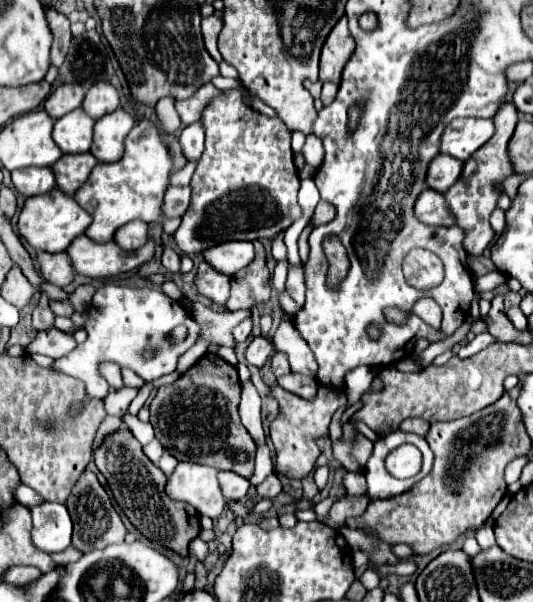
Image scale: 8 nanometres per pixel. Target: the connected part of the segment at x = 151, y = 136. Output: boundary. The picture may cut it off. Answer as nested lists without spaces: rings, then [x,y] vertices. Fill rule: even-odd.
[[[151,120],[137,122],[125,140],[123,158],[111,164],[97,164],[89,180],[75,192],[75,200],[95,218],[85,234],[89,234],[95,242],[109,242],[123,224],[137,218],[147,224],[157,222],[167,234],[173,234],[179,228],[181,218],[167,218],[161,212],[163,196],[169,188],[171,168],[173,158],[161,138],[161,130]]]

